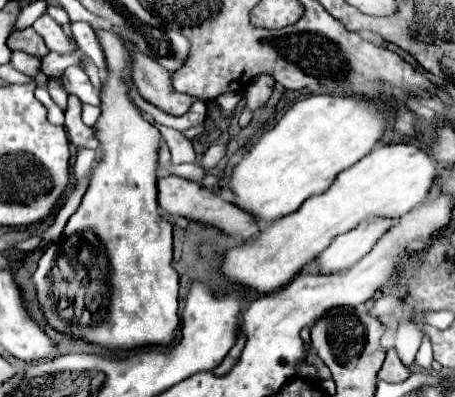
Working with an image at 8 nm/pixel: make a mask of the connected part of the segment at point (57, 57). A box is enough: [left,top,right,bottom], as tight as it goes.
[42,50,80,78]

